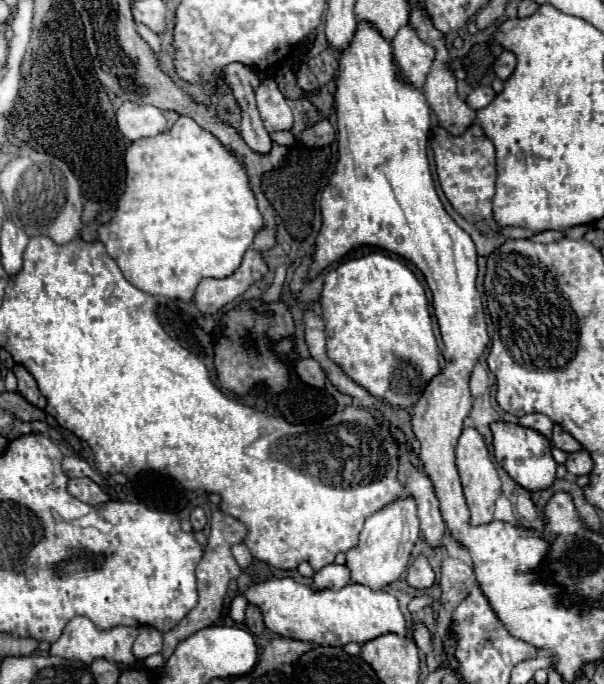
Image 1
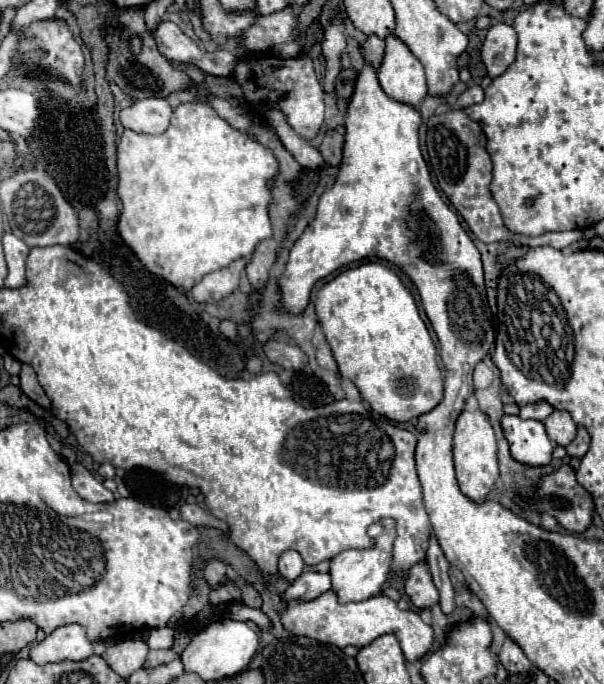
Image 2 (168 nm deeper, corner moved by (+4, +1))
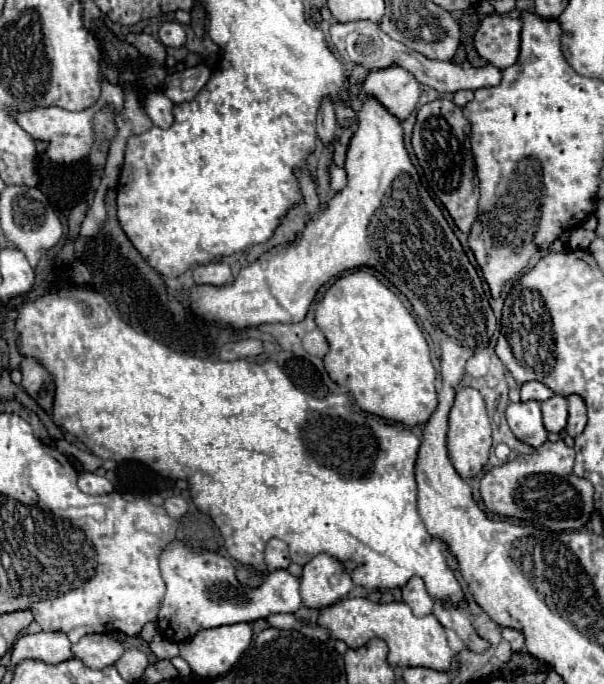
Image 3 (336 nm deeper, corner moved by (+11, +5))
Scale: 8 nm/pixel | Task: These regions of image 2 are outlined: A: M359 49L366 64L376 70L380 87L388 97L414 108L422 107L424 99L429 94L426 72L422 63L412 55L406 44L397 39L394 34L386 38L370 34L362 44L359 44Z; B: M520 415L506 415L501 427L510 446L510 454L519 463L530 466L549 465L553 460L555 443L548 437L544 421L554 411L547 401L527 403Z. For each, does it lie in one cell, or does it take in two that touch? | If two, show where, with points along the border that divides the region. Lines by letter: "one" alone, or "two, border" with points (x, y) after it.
A: two, border (385, 38), (382, 62), (377, 72)
B: two, border (518, 416), (522, 418), (536, 418), (543, 422)

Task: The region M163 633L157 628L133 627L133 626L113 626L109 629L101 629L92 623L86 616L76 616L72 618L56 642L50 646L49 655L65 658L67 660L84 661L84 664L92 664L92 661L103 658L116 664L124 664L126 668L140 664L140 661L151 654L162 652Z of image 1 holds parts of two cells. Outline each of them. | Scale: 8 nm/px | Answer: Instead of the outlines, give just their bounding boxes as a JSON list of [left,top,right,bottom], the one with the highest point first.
[[49,616,140,668],[132,626,163,661]]

